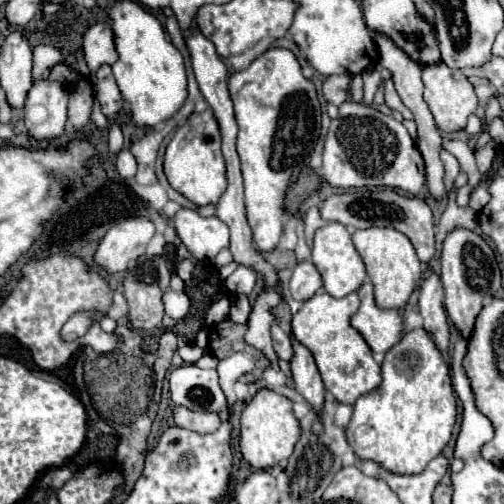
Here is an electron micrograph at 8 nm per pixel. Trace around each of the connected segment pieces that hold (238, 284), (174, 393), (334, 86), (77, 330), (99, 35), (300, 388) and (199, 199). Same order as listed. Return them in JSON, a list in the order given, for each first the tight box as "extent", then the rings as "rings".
[{"extent":[226,265,258,295],"rings":[[[238,265],[238,269],[226,279],[226,287],[236,295],[250,295],[256,281],[258,281],[258,275],[250,267]]]},{"extent":[168,365,226,413],"rings":[[[182,365],[170,373],[168,385],[174,405],[184,405],[192,411],[214,411],[214,413],[226,409],[226,397],[218,385],[216,369]]]},{"extent":[322,73,352,105],"rings":[[[348,73],[326,77],[324,87],[322,87],[324,97],[334,105],[342,105],[346,99],[350,99],[350,81],[352,77]]]},{"extent":[60,311,94,341],"rings":[[[86,311],[74,313],[74,317],[70,317],[70,321],[66,321],[66,325],[60,331],[62,339],[64,341],[74,341],[76,337],[82,337],[82,333],[84,333],[84,321],[88,323],[88,321],[92,321],[92,317],[94,315],[92,313],[86,313]]]},{"extent":[84,23,118,73],"rings":[[[94,23],[84,33],[84,59],[88,63],[88,69],[94,73],[102,65],[112,65],[118,59],[116,47],[114,47],[114,35],[110,25],[106,23]]]},{"extent":[290,337,326,415],"rings":[[[292,337],[292,343],[294,343],[294,359],[290,361],[290,365],[292,365],[292,379],[296,385],[296,391],[320,415],[322,407],[324,407],[324,391],[326,389],[322,385],[318,367],[314,363],[312,353],[306,347],[302,347],[294,337]]]},{"extent":[164,107,226,205],"rings":[[[206,107],[202,113],[192,113],[188,121],[174,133],[172,141],[166,147],[164,155],[164,173],[168,183],[180,191],[186,199],[196,205],[218,203],[220,195],[226,189],[226,175],[224,175],[224,157],[220,153],[220,133],[218,123],[212,111]]]}]

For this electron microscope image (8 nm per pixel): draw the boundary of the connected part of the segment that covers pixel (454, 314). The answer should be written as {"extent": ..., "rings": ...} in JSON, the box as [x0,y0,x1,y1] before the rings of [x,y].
{"extent":[442,229,502,341],"rings":[[[454,229],[448,233],[448,237],[444,239],[444,247],[442,247],[442,283],[446,289],[446,299],[444,299],[444,307],[448,313],[450,323],[454,323],[454,327],[458,329],[458,333],[462,333],[462,337],[468,341],[474,333],[474,323],[478,313],[484,307],[484,295],[498,291],[502,287],[502,275],[500,275],[500,267],[496,263],[494,251],[490,249],[490,245],[476,235],[474,231],[468,229]]]}

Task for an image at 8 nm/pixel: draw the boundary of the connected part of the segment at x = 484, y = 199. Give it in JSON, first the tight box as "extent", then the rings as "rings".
{"extent":[470,181,490,211],"rings":[[[482,181],[478,187],[474,187],[474,191],[470,193],[470,207],[474,211],[480,211],[486,203],[488,203],[490,195],[488,195],[488,185]]]}

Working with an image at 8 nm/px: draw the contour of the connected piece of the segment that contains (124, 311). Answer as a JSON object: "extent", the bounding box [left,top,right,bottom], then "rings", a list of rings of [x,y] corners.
{"extent":[108,293,128,319],"rings":[[[114,293],[114,299],[112,299],[112,305],[110,305],[110,309],[108,309],[108,315],[112,317],[112,319],[124,319],[126,315],[128,315],[128,305],[126,305],[126,299],[124,299],[124,295],[122,293]]]}

